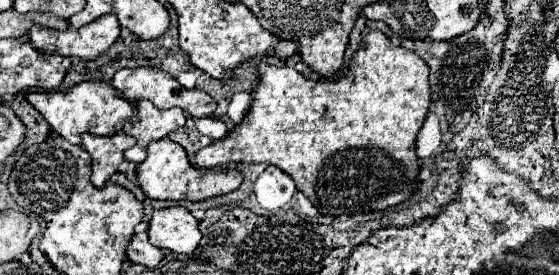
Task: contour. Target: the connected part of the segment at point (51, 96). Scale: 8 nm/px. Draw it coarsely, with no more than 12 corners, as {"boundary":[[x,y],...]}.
{"boundary":[[106,82],[26,100],[52,132],[82,144],[84,132],[116,134],[134,106]]}

